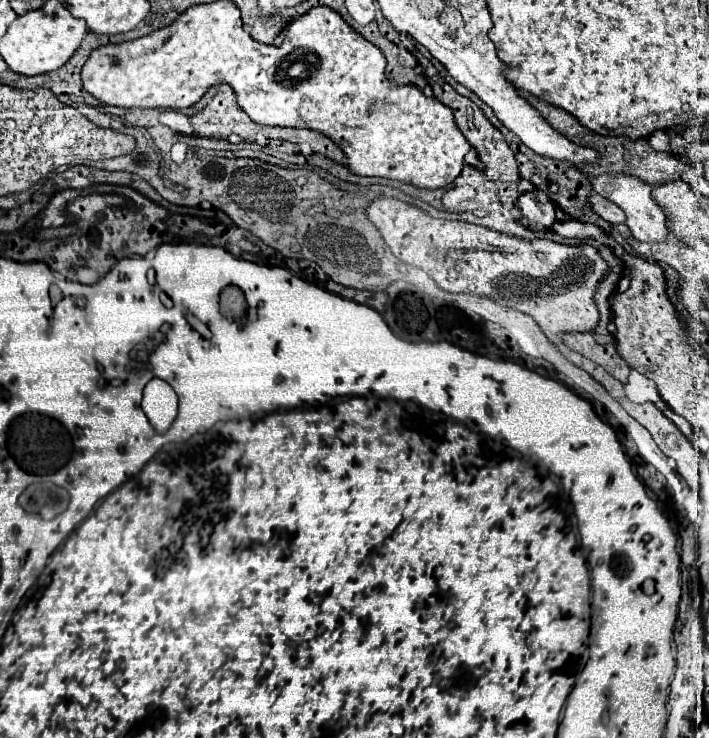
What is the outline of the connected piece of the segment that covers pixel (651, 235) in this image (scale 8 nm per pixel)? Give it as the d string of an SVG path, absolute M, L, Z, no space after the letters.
M602 173L592 181L592 189L600 197L616 203L626 213L626 225L632 231L634 239L648 241L648 243L650 241L658 243L658 241L668 237L666 215L662 215L662 209L658 205L654 205L654 201L650 199L650 189L652 187L648 183L644 183L642 179L636 179L636 177L626 175L626 173Z

